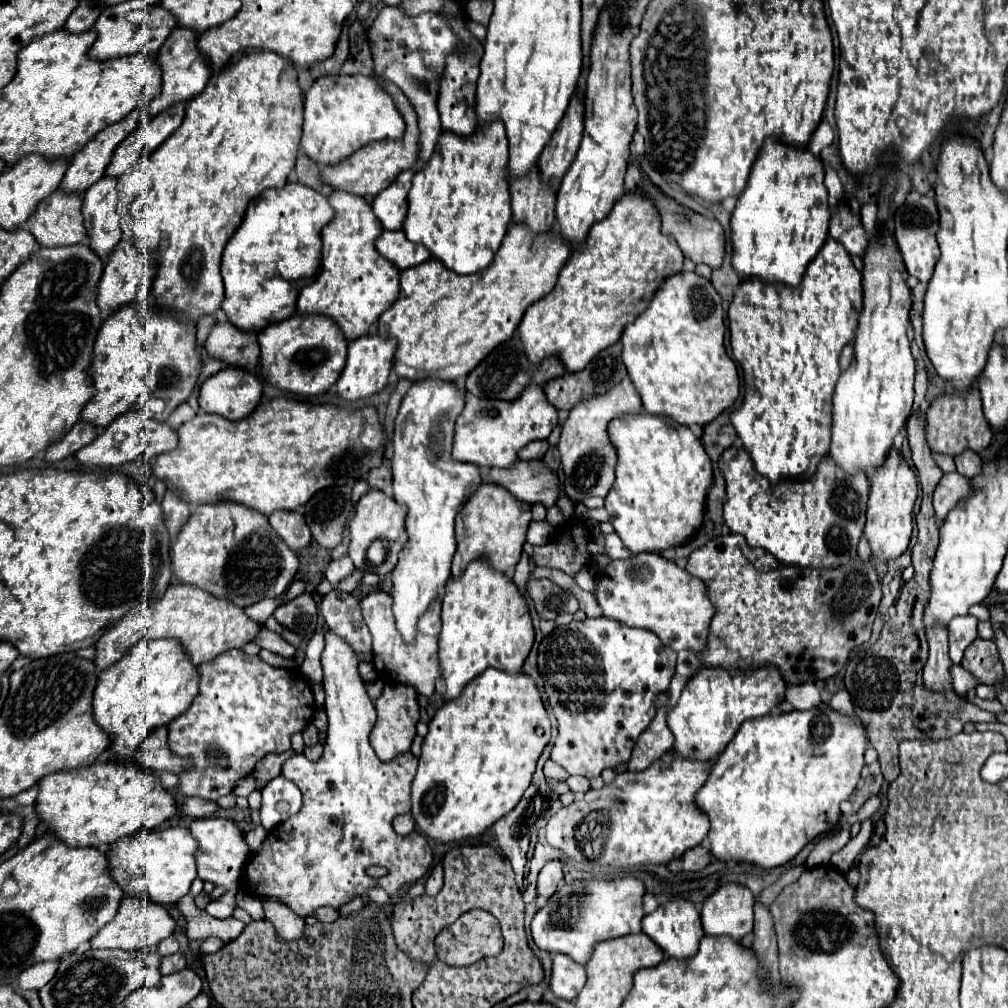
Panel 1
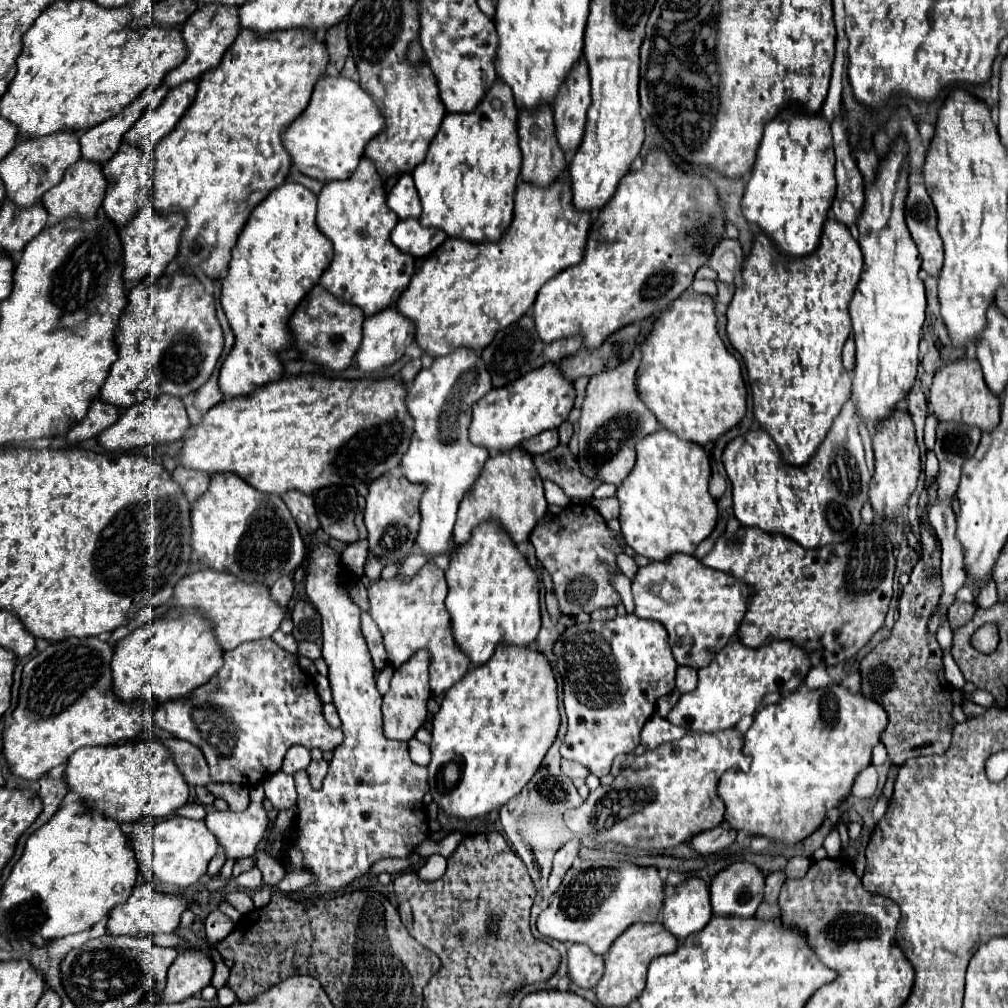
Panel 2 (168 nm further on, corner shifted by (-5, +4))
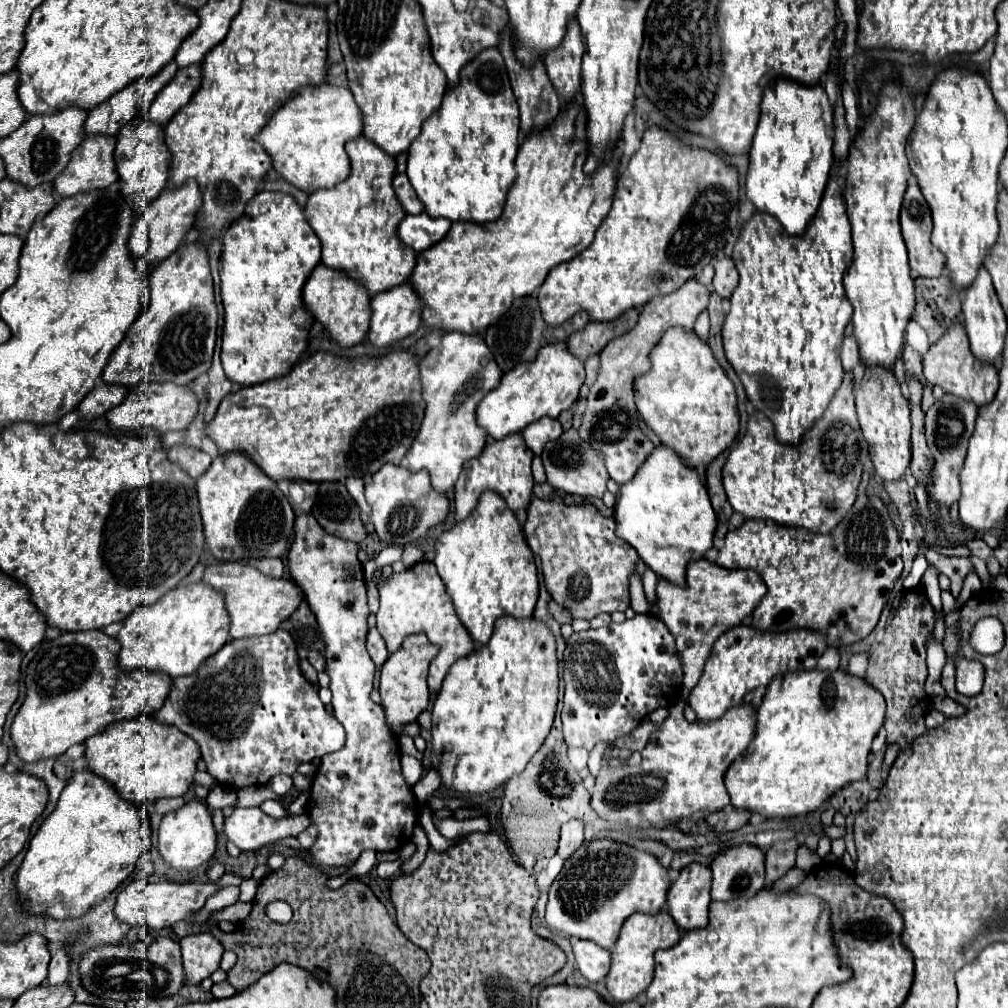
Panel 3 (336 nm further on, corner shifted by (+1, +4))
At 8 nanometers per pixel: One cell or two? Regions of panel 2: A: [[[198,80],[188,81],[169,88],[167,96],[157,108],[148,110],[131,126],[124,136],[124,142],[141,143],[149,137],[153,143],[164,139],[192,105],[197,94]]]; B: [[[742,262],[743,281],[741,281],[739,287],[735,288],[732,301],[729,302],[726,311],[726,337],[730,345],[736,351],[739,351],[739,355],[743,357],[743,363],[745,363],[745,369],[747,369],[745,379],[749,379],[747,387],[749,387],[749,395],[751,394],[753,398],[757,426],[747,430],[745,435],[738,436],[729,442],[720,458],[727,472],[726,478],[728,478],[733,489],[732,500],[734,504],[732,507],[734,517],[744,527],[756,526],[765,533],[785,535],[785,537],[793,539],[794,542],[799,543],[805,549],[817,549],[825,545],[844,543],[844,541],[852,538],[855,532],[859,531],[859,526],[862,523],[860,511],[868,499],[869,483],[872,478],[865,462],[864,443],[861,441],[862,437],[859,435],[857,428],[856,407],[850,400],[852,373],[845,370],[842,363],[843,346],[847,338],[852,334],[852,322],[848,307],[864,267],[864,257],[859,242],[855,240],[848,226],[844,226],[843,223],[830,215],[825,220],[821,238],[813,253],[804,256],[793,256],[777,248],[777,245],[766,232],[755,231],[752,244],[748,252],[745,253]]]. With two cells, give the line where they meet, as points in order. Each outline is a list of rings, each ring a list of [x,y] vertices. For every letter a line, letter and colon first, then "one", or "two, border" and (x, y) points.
A: one
B: two, border (849, 400), (841, 407), (818, 447), (803, 464), (786, 462), (768, 433), (756, 426)

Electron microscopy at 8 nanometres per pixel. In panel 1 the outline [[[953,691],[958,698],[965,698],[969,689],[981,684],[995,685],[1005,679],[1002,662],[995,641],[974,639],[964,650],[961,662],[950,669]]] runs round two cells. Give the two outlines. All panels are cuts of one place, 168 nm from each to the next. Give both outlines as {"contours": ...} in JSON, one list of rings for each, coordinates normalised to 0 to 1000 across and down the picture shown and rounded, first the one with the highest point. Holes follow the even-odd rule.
{"contours":[[[[966,634],[956,645],[953,662],[959,664],[972,679],[987,680],[997,674],[994,657],[987,636]]],[[[944,659],[942,668],[945,674],[945,686],[947,686],[950,692],[957,692],[961,684],[966,684],[973,680],[964,668],[960,667],[959,664],[956,664],[951,659]]]]}

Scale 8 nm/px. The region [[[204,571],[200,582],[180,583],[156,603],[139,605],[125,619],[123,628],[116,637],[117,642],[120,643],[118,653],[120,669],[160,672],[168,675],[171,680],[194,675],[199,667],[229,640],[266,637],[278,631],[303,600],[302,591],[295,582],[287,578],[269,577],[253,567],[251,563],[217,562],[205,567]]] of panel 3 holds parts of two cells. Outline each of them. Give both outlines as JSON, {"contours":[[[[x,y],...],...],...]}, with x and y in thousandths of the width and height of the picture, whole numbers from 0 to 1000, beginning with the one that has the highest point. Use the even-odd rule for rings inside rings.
{"contours":[[[[215,558],[203,563],[198,575],[222,594],[227,609],[227,634],[264,632],[283,620],[287,611],[301,595],[299,584],[285,573],[267,572],[249,559]]],[[[200,577],[179,578],[155,598],[138,600],[124,614],[115,632],[119,638],[118,663],[159,667],[170,675],[192,670],[209,650],[227,637],[227,620],[220,590]]]]}

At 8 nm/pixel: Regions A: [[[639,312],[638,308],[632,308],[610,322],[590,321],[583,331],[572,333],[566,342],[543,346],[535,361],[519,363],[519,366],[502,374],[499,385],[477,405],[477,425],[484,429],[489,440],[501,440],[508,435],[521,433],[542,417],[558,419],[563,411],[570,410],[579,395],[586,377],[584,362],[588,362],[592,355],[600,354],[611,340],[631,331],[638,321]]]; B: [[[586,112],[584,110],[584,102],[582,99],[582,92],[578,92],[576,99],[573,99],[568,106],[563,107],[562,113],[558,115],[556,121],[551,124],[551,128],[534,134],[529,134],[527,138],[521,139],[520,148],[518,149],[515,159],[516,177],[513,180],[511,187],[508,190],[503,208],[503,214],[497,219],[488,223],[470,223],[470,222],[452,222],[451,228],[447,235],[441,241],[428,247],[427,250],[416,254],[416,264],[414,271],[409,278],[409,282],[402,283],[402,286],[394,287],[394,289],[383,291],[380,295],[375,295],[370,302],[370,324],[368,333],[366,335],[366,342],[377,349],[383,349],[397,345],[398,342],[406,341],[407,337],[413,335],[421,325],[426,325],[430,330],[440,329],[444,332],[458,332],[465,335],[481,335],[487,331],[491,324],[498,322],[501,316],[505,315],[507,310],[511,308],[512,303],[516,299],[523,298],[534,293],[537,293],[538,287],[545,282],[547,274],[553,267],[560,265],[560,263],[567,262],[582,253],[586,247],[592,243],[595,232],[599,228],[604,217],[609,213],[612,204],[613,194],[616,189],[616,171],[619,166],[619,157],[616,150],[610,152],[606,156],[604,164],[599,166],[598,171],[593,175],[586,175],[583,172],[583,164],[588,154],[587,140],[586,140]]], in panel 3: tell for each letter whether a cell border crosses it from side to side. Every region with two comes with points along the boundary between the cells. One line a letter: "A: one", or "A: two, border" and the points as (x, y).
A: two, border (566, 342), (566, 348), (574, 356), (584, 361)
B: two, border (409, 281), (414, 293), (422, 303), (422, 308), (419, 312), (422, 324)

